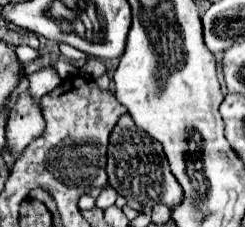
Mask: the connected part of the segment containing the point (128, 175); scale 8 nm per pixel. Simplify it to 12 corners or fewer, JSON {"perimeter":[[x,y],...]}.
{"perimeter":[[129,114],[111,132],[109,184],[125,198],[175,208],[183,188],[163,146]]}

